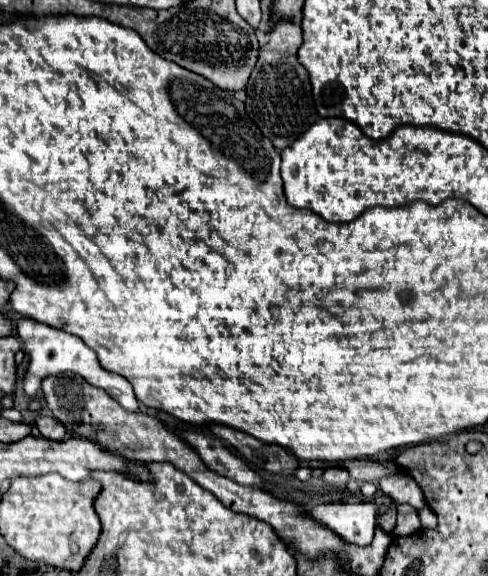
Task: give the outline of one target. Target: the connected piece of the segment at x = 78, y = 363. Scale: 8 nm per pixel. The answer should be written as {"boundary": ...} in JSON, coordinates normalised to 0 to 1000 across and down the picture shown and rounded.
{"boundary":[[[61,552],[37,556],[33,580],[49,594],[49,608],[61,618],[61,635],[57,635],[57,646],[53,646],[53,656],[49,656],[49,677],[53,677],[53,684],[61,691],[78,688],[86,660],[94,653],[152,646],[152,649],[164,649],[180,667],[189,667],[197,674],[209,674],[217,684],[225,684],[262,715],[279,715],[283,712],[283,694],[279,694],[279,688],[275,688],[270,670],[262,667],[262,660],[254,660],[250,653],[238,653],[230,646],[213,646],[205,639],[201,625],[197,625],[197,615],[160,583],[148,583],[139,576],[123,576],[115,569],[98,569],[94,563],[82,563],[82,559],[61,556]]]}

